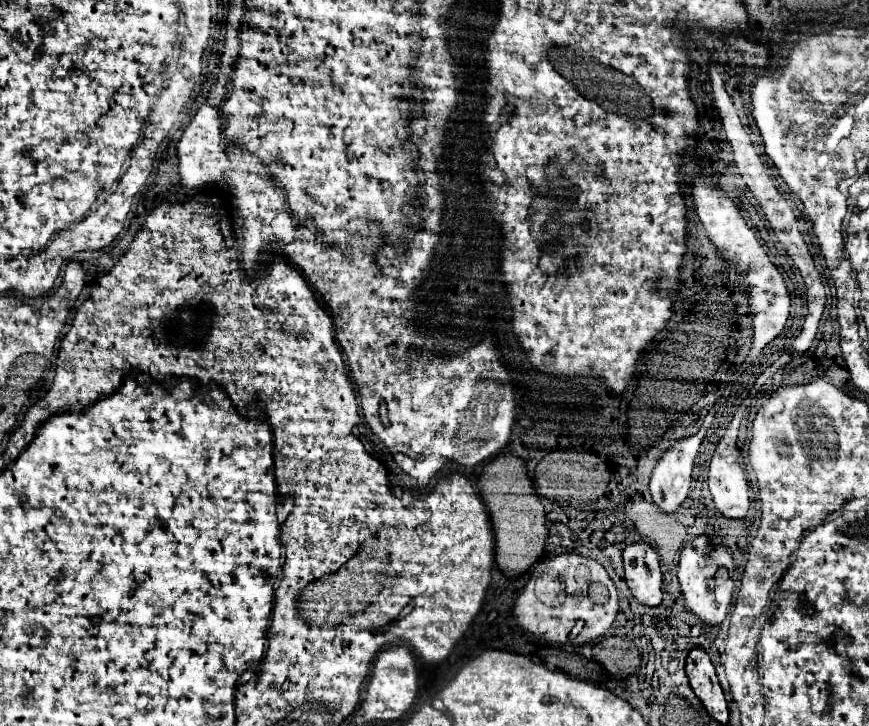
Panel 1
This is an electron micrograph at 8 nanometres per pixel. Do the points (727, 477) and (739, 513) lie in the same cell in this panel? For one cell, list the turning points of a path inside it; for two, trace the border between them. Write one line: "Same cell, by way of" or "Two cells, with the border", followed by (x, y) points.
Same cell, by way of (744, 509)

